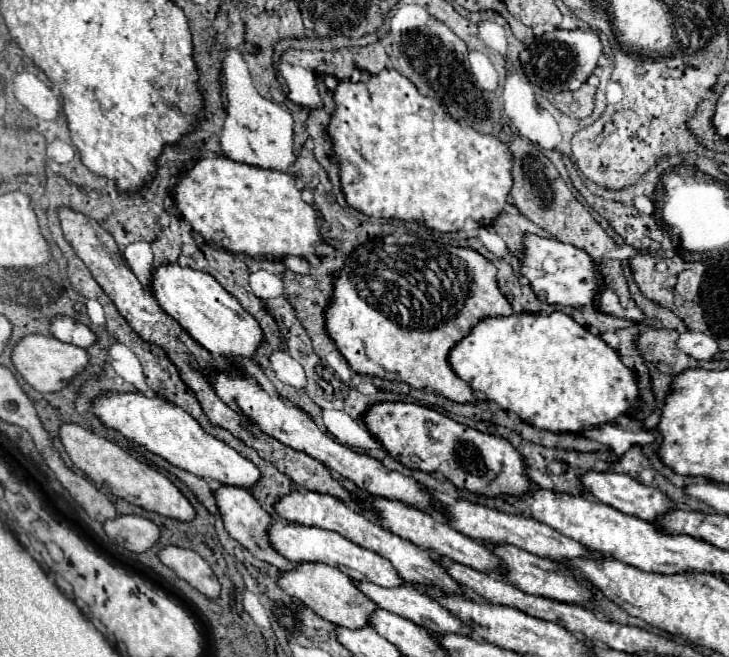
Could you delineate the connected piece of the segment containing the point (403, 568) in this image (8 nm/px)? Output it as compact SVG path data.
M295 491L295 493L291 493L291 497L283 497L283 501L279 501L279 505L275 505L275 511L291 523L335 531L335 533L347 537L349 541L353 541L355 545L379 553L381 557L391 561L391 565L397 569L397 573L411 585L417 585L421 589L425 589L429 585L435 585L445 595L461 595L463 593L463 587L449 575L447 567L435 555L431 555L429 551L425 551L425 549L421 549L413 543L409 543L407 539L401 539L399 535L391 533L389 529L383 529L383 525L377 519L361 513L359 509L353 509L353 505L343 503L343 501L339 501L331 495L313 493L313 491L303 495L301 491Z

